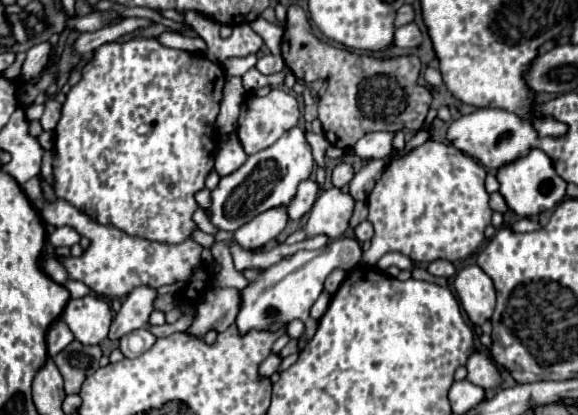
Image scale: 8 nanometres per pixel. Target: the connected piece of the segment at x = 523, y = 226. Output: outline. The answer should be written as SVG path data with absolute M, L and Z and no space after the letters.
M519 219L517 223L513 223L513 225L511 225L511 229L513 229L513 231L517 231L517 233L535 231L535 229L539 229L539 223L537 223L537 219Z

